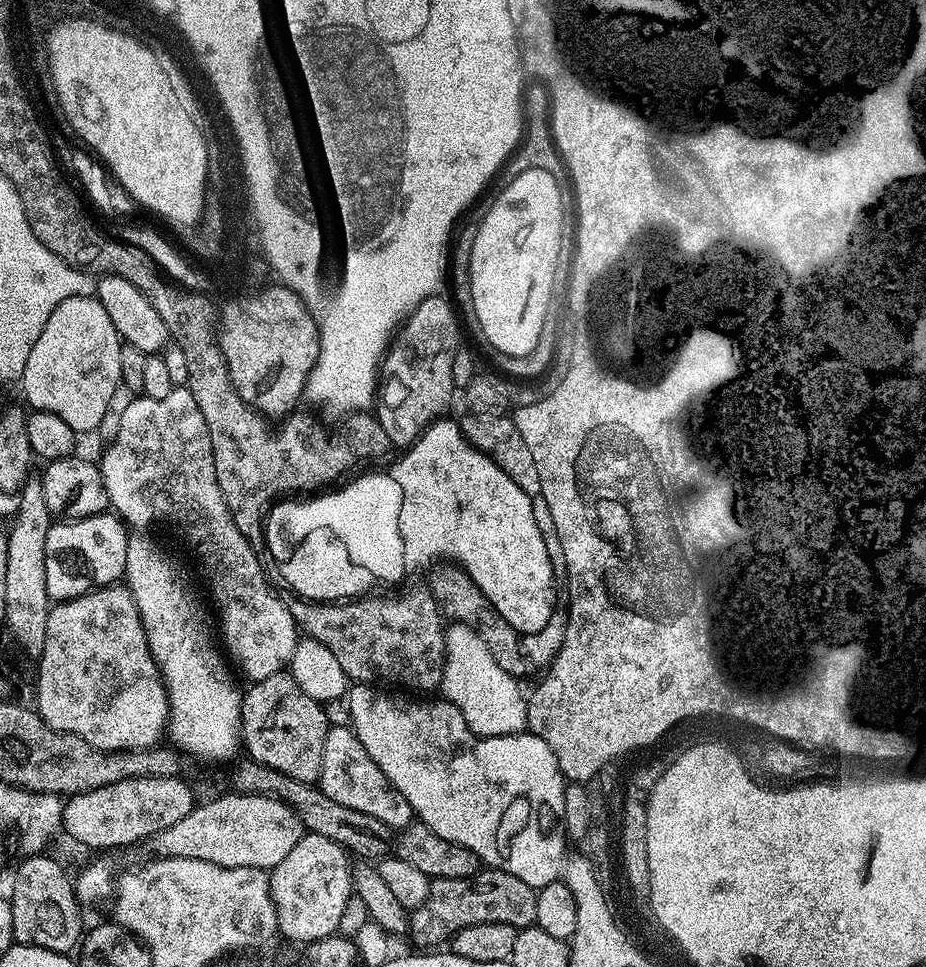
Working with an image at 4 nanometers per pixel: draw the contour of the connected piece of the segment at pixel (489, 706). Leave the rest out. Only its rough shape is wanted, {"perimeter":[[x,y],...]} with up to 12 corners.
{"perimeter":[[471,623],[444,633],[442,692],[478,736],[525,731],[528,702]]}

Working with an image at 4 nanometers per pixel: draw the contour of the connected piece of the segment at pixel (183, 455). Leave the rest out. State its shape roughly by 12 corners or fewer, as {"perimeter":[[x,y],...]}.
{"perimeter":[[186,386],[122,410],[98,460],[111,511],[200,555],[249,681],[291,665],[272,593],[218,486]]}

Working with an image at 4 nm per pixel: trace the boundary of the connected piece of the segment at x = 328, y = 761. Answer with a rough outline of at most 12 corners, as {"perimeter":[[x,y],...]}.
{"perimeter":[[329,727],[318,788],[393,830],[413,823],[351,727]]}

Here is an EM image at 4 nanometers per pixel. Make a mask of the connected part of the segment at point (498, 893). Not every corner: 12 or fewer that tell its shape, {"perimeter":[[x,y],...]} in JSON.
{"perimeter":[[503,868],[436,878],[411,913],[447,941],[482,922],[535,925],[533,885]]}

